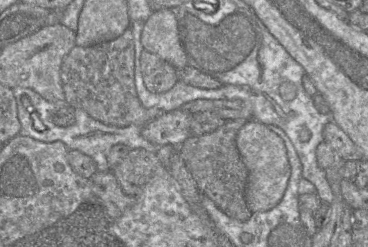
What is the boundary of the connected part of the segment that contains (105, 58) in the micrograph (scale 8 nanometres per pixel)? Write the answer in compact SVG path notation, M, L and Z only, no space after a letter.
M131 26L118 38L88 47L75 45L64 58L61 66L61 81L65 100L75 109L85 111L93 119L111 126L143 126L162 114L154 108L146 109L141 104L134 80L135 49Z

